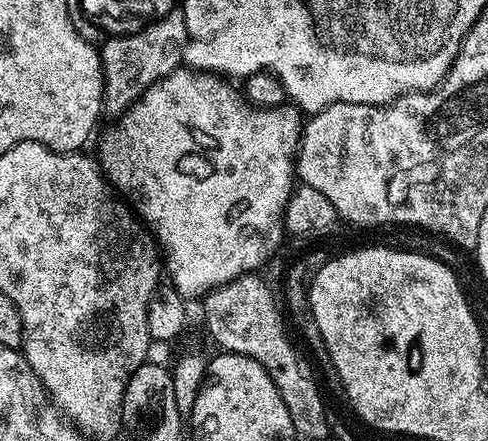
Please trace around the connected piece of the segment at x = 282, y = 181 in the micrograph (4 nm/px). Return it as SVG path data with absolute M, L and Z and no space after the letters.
M185 66L178 67L175 72L168 74L164 78L160 78L152 86L148 86L148 90L144 90L141 100L134 101L125 112L121 113L117 117L118 120L106 133L102 136L102 141L98 144L98 152L96 151L96 159L102 169L103 176L106 177L110 182L110 187L117 190L123 197L128 198L128 203L131 208L134 209L139 220L142 221L143 225L148 229L149 235L153 236L161 255L164 257L164 272L168 277L169 283L178 291L178 293L184 298L191 298L190 296L201 297L203 294L210 291L211 288L218 288L221 284L227 284L228 282L236 279L237 276L243 276L245 274L254 274L259 271L258 267L273 254L278 248L278 243L281 242L282 236L284 237L284 213L286 210L286 203L290 201L290 193L292 191L292 183L290 184L290 176L292 180L292 161L295 159L298 150L298 140L302 136L302 125L304 123L303 113L299 112L297 108L291 106L289 103L283 102L275 108L255 108L249 100L246 99L245 95L241 91L238 92L233 88L229 79L223 78L221 75L213 72L199 72L193 68Z

